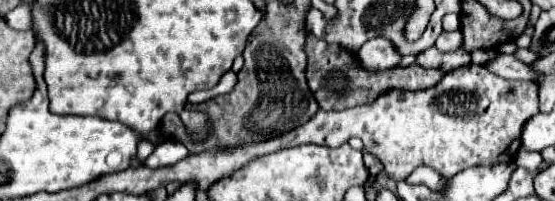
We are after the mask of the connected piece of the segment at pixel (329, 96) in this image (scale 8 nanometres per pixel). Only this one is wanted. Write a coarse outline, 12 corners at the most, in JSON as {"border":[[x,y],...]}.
{"border":[[307,34],[307,80],[323,110],[371,104],[387,90],[433,88],[419,64],[373,72]]}

